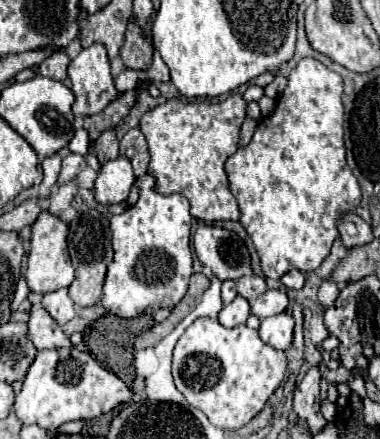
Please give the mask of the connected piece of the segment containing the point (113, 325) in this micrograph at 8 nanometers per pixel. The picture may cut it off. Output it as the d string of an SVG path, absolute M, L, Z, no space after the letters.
M112 315L102 317L100 321L92 323L86 331L84 331L84 343L90 355L94 355L96 361L100 361L102 367L110 369L114 375L120 375L120 379L124 379L124 383L128 383L128 387L132 389L134 383L134 357L132 357L132 341L134 337L138 337L140 333L144 333L146 329L152 327L152 319L150 317L136 317L136 319L118 319Z

